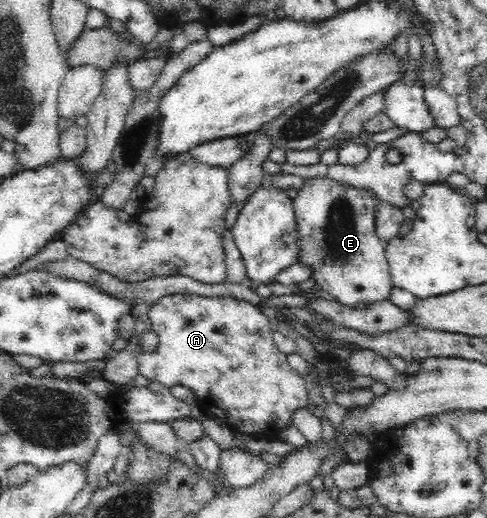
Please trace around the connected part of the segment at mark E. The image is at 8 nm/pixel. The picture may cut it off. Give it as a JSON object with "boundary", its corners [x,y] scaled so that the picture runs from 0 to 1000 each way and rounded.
{"boundary":[[[659,342],[626,347],[600,386],[614,481],[610,506],[639,521],[649,548],[696,591],[715,597],[801,579],[809,552],[786,465],[772,452],[768,403],[774,384],[764,373],[700,361]]]}

